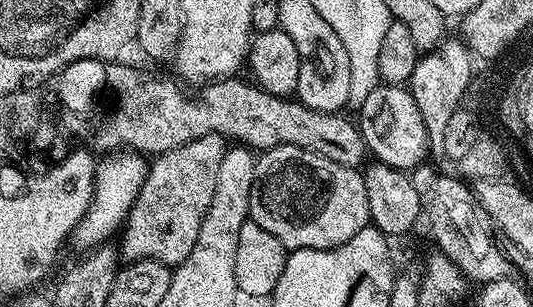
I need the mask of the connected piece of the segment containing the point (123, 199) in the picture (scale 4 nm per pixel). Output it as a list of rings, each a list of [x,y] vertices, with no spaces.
[[[116,150],[104,154],[96,160],[94,183],[91,185],[91,200],[85,214],[76,224],[74,241],[85,250],[95,249],[103,245],[112,235],[123,229],[128,212],[138,198],[138,190],[142,190],[142,182],[146,182],[149,161],[141,153],[133,150]]]

